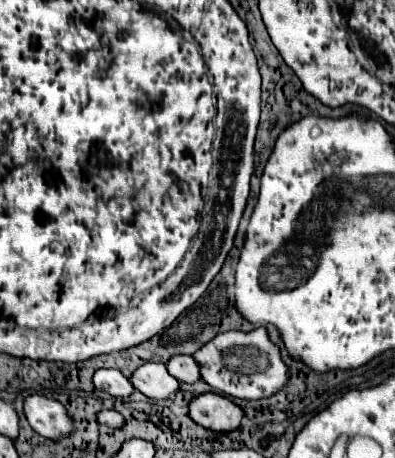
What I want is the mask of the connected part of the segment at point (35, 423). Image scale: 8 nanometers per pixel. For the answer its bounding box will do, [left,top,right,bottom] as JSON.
[24,395,74,441]

